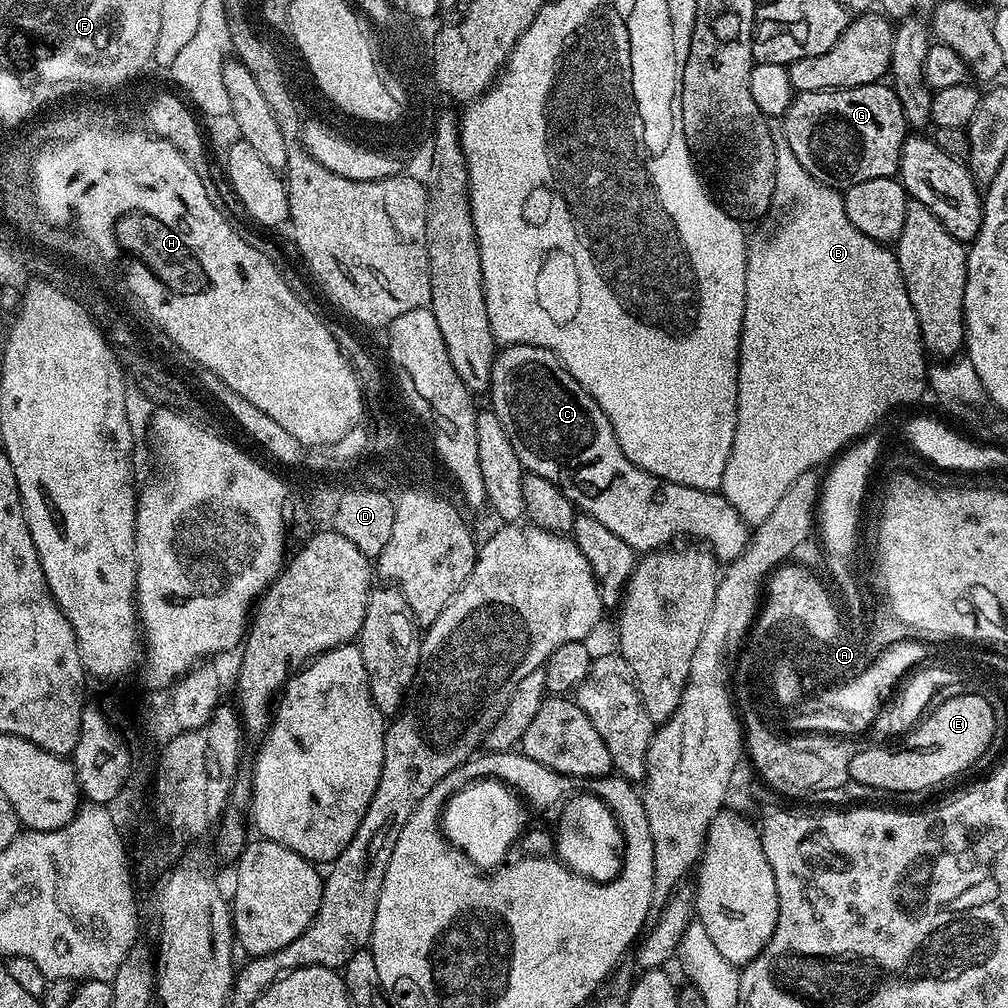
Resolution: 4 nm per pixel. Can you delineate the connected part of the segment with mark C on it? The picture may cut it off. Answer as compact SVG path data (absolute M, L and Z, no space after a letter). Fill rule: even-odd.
M525 344L507 345L507 347L497 355L496 363L492 366L492 379L490 381L490 397L491 396L491 411L495 412L497 418L499 418L505 428L507 428L508 435L519 441L521 445L524 443L525 446L528 447L529 454L536 459L530 462L527 461L527 471L531 473L531 475L548 479L554 486L560 488L581 513L598 518L598 522L602 522L602 526L606 526L606 528L614 534L618 534L618 538L622 538L622 542L626 542L636 553L647 554L657 550L667 549L673 542L679 541L676 540L679 536L693 536L693 538L696 539L693 541L703 542L710 549L712 555L716 557L717 561L720 562L736 560L748 548L750 543L750 525L748 521L740 516L734 506L730 506L730 502L719 491L706 488L691 488L689 484L683 482L663 480L659 474L646 472L641 465L630 462L630 458L624 453L622 446L618 442L616 431L612 425L612 419L604 413L602 406L598 406L598 402L574 378L574 374L570 374L568 367L550 350L539 348L538 346L526 346Z

